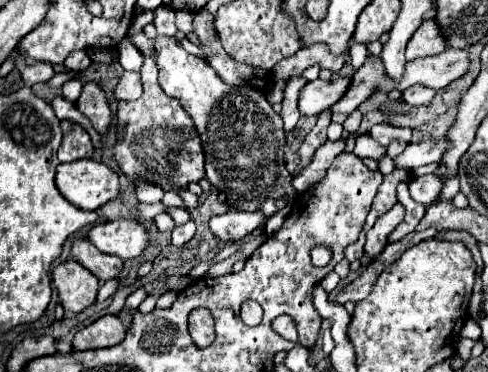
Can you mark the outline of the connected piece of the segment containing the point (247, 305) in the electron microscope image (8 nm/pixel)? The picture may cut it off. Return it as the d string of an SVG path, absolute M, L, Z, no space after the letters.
M244 301L242 303L242 313L240 313L242 321L250 327L258 325L262 321L262 307L256 301Z

